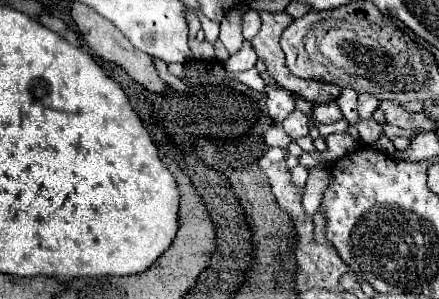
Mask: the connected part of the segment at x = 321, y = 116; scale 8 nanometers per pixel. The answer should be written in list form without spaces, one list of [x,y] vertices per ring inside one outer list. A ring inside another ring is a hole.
[[[336,101],[332,103],[324,103],[324,105],[314,105],[314,119],[318,123],[336,123],[340,119],[344,119],[340,107],[336,105]]]

